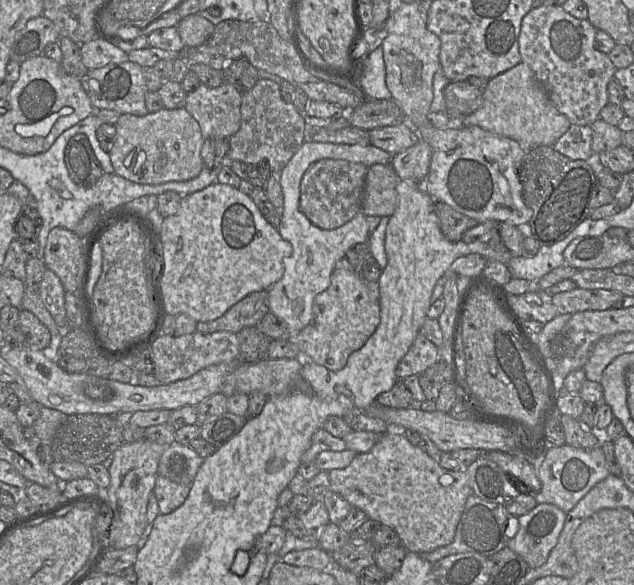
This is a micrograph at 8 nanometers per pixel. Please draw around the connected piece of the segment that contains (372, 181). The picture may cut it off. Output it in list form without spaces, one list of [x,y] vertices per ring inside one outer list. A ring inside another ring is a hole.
[[[390,164],[369,167],[363,191],[364,215],[390,218],[398,205],[396,185],[399,181]]]

